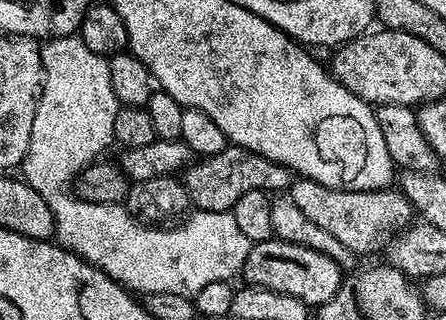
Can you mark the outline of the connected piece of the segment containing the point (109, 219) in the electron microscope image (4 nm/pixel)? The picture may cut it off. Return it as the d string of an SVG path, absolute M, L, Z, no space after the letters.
M79 34L45 42L41 57L45 80L34 113L34 129L30 129L30 149L22 164L22 178L44 198L46 205L50 205L56 225L55 242L85 259L91 267L109 275L115 283L121 283L141 296L178 293L195 297L206 285L235 280L235 275L237 278L244 270L253 242L242 233L232 211L193 210L181 227L159 231L156 225L149 225L133 215L124 203L95 203L76 198L70 190L76 176L97 162L98 157L103 156L100 154L114 143L114 117L118 104L110 85L108 59L94 53L94 49L80 40Z

